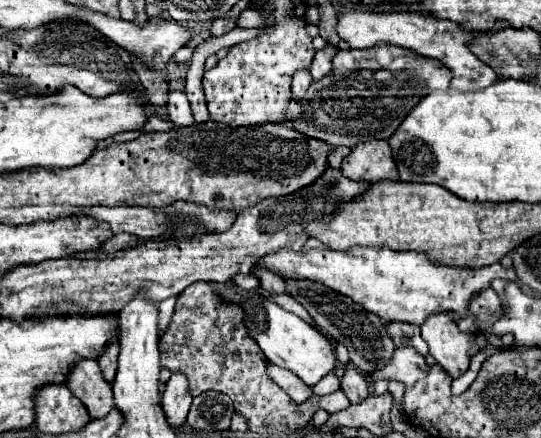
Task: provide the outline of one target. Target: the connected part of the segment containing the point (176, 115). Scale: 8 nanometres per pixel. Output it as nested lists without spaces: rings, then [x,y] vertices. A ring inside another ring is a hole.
[[[170,91],[166,109],[168,109],[168,119],[178,127],[186,127],[186,125],[194,123],[190,103],[188,103],[184,91]]]

